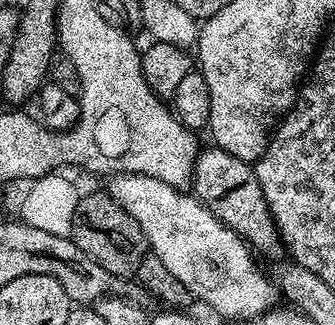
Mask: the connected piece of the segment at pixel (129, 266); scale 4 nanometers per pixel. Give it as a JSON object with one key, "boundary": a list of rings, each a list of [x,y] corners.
{"boundary":[[[104,191],[84,193],[79,198],[72,217],[70,236],[75,245],[82,247],[82,251],[94,259],[94,263],[102,263],[102,267],[106,267],[106,271],[115,277],[131,278],[142,263],[144,254],[149,252],[142,227],[138,227],[136,220]]]}

